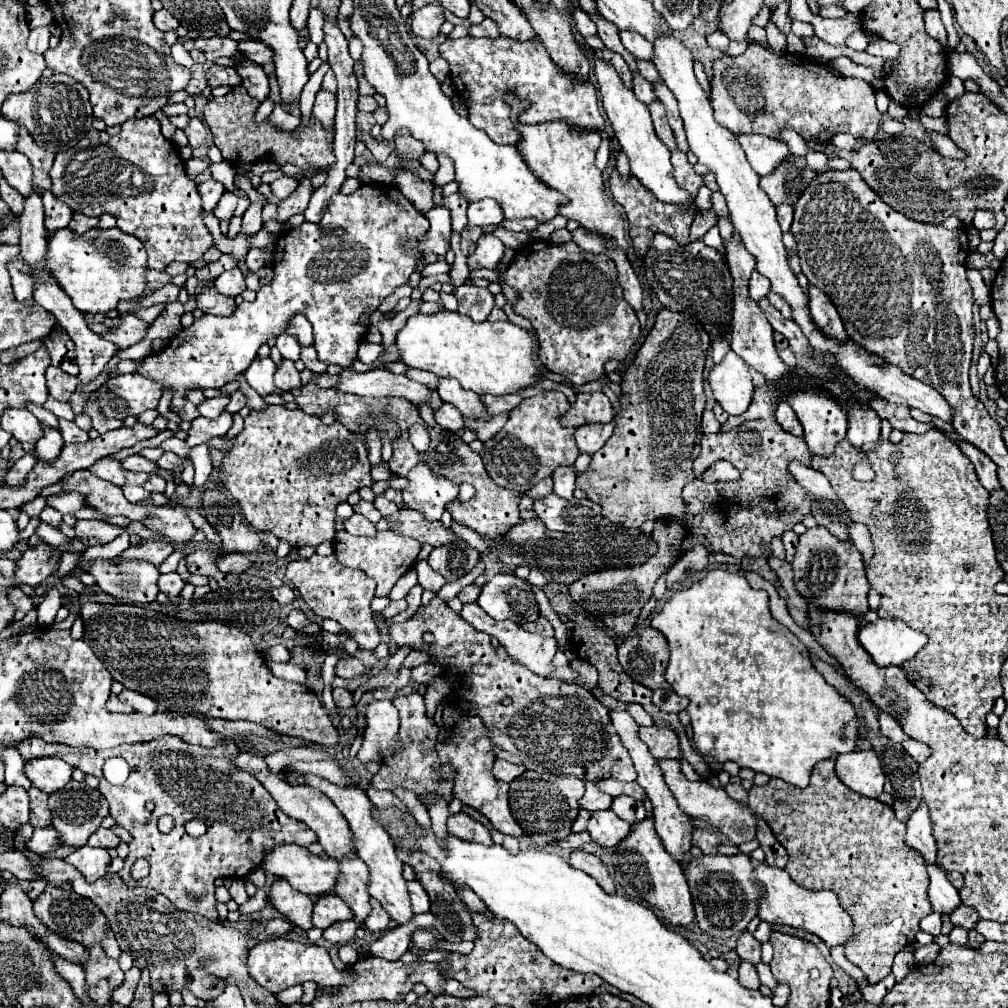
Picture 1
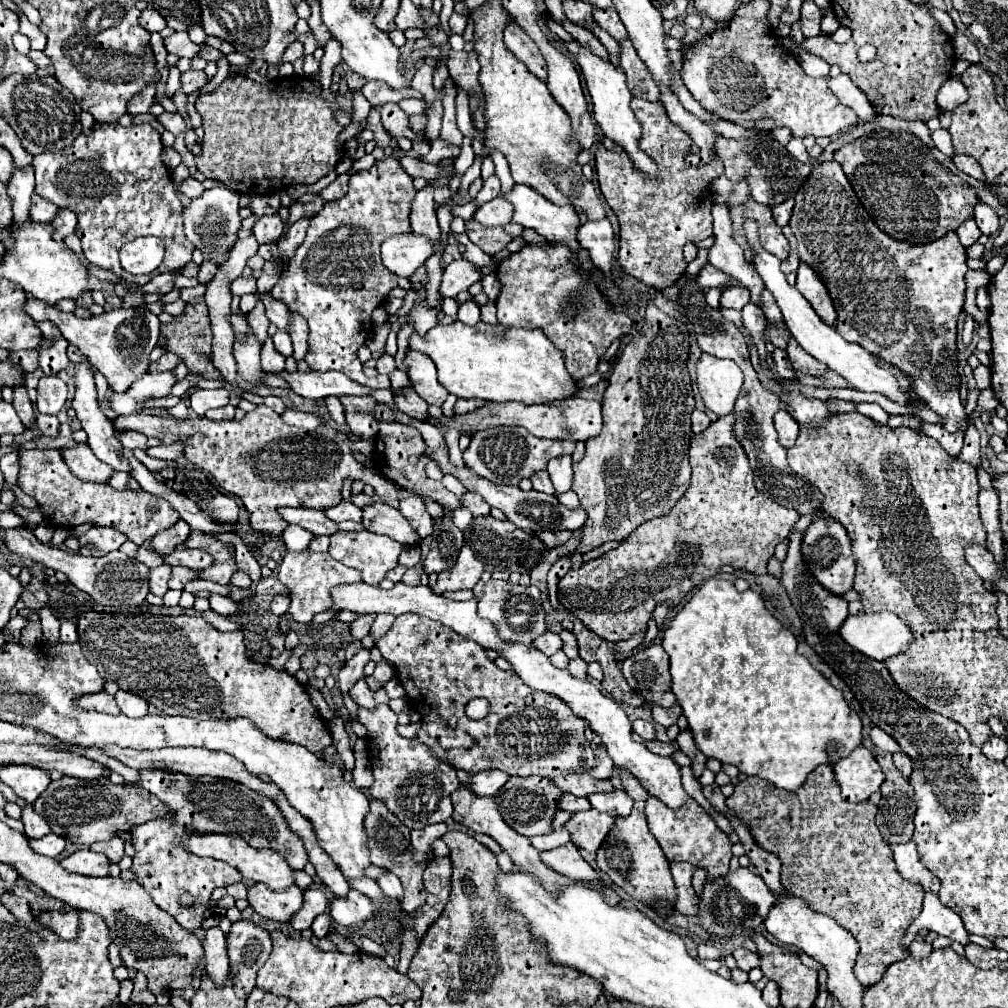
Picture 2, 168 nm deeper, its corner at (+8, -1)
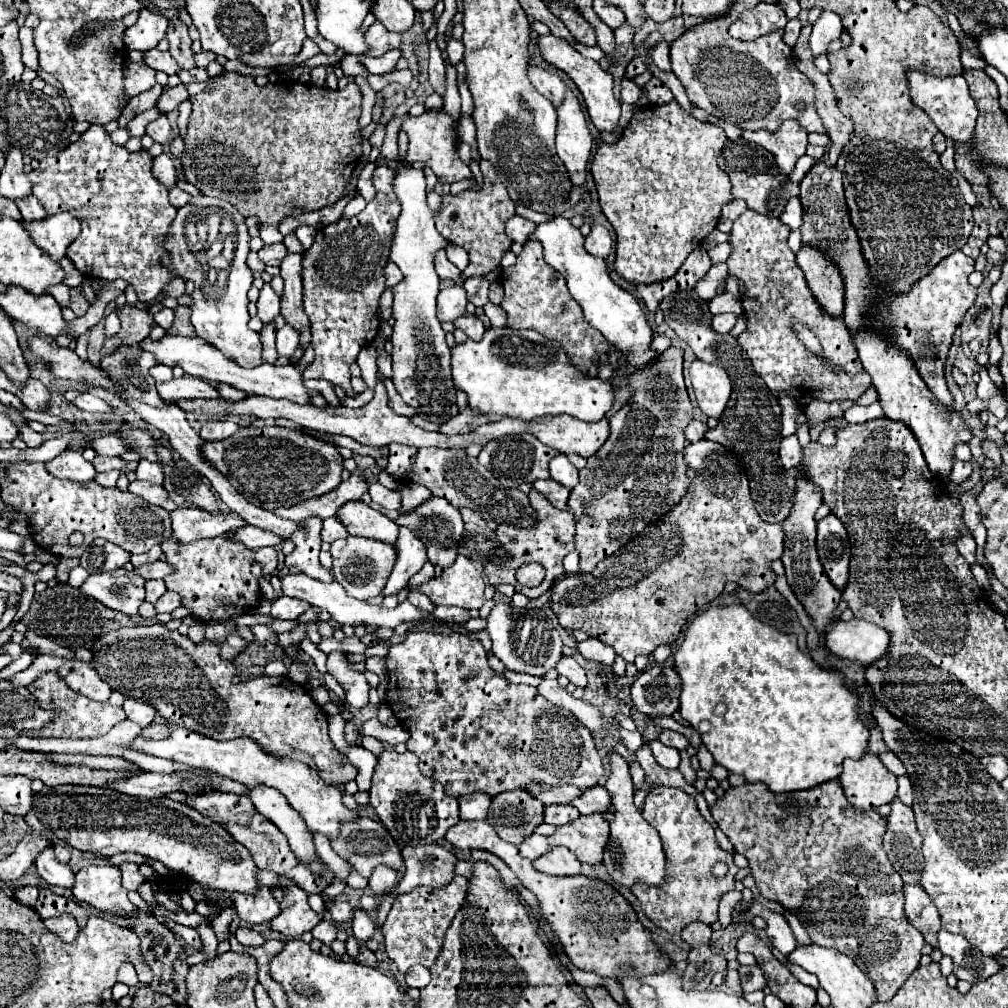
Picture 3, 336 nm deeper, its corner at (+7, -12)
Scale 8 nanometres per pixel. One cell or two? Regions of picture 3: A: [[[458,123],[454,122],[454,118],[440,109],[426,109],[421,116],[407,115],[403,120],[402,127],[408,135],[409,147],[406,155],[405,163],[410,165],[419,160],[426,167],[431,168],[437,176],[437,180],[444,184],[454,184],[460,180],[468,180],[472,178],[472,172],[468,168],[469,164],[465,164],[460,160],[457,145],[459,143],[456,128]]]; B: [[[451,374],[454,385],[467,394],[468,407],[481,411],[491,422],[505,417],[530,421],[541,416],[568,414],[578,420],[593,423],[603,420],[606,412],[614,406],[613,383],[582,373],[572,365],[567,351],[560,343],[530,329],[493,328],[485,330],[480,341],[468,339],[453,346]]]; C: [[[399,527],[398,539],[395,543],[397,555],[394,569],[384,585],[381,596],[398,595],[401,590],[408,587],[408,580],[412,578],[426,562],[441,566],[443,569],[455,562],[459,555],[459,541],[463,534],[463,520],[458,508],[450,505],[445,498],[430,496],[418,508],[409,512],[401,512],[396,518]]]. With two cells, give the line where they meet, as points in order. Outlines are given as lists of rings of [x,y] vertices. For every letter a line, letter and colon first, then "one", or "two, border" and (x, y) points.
A: one
B: one
C: two, border (399, 527), (402, 525), (407, 526), (413, 532), (424, 546), (426, 557), (429, 560)

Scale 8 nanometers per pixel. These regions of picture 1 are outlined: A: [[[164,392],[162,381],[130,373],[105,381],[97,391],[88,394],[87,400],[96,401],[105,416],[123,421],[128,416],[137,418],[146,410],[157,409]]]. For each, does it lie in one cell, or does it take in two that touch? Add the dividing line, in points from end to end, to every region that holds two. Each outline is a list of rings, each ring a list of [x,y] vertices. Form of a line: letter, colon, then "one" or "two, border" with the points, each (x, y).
A: one

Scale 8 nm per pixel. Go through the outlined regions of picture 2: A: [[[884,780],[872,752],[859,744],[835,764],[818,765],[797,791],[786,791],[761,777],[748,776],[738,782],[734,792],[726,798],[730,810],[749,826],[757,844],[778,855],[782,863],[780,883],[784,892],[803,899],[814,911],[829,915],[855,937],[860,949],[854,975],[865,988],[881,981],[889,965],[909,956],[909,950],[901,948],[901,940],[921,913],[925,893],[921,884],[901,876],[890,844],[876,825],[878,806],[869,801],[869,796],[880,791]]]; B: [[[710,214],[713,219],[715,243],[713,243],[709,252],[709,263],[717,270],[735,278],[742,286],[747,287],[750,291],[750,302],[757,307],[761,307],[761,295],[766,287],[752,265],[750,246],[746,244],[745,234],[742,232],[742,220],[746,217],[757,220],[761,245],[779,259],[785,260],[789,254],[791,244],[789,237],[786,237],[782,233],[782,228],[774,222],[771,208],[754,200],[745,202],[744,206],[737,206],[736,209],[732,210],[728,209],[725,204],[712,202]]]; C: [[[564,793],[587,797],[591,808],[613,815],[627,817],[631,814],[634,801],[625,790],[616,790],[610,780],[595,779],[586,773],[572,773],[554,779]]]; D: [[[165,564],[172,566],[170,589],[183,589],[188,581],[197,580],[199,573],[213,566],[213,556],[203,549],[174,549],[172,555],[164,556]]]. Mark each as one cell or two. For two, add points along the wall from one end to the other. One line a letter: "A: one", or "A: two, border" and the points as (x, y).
A: two, border (832, 765), (834, 779), (839, 787), (840, 796), (844, 800), (852, 802), (868, 800)
B: two, border (730, 210), (729, 216), (733, 225), (732, 236), (742, 249), (744, 257), (751, 264)
C: two, border (615, 790), (591, 793), (586, 796)
D: two, border (172, 566), (181, 565), (198, 570)

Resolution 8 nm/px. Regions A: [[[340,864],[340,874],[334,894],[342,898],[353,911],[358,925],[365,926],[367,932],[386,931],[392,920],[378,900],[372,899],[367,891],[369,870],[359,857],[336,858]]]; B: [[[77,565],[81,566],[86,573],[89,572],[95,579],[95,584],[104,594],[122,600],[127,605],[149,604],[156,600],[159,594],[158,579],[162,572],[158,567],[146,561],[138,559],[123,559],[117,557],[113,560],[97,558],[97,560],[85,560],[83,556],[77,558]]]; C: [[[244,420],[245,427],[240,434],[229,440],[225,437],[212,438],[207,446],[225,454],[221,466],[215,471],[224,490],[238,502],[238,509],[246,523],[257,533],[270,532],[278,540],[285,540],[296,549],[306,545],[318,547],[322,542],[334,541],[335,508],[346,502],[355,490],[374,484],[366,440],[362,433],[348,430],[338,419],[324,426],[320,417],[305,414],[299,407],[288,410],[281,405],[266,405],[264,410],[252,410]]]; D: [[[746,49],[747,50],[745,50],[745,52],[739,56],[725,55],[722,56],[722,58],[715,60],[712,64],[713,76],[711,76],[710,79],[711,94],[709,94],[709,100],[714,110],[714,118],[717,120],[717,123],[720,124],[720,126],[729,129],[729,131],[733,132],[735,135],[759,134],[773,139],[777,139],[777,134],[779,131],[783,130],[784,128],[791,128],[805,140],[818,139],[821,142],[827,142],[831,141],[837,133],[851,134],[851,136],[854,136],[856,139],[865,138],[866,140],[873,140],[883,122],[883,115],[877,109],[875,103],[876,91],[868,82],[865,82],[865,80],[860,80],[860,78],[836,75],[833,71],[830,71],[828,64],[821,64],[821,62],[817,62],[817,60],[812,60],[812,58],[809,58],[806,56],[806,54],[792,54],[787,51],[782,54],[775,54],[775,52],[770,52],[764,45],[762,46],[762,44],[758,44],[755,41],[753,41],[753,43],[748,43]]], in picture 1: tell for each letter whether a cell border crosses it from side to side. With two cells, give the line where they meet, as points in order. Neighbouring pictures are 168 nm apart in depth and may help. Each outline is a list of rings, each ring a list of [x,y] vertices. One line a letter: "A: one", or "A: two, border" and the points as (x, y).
A: two, border (372, 899), (369, 902), (370, 910), (363, 921), (363, 925)
B: one
C: one
D: one

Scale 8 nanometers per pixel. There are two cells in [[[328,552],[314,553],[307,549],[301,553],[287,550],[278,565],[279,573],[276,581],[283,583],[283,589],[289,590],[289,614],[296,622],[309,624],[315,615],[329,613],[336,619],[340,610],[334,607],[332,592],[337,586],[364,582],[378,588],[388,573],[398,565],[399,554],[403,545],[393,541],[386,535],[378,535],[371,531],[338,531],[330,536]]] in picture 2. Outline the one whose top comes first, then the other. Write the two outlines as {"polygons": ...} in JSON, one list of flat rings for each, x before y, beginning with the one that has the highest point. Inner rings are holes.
{"polygons":[[[338,531,330,536,329,555,344,565,361,571,363,582,378,588,378,585,386,579,388,573,398,565,399,554,403,545,393,541,386,535,378,535,371,531]],[[307,549,301,553,294,553,287,550,278,565,279,573,276,581,283,583,283,589,289,590,290,607,289,614,296,622,309,624,315,615,329,613,336,619,340,610,334,607,332,592,337,586,363,582,361,571,344,565,329,555,329,552,314,553]]]}

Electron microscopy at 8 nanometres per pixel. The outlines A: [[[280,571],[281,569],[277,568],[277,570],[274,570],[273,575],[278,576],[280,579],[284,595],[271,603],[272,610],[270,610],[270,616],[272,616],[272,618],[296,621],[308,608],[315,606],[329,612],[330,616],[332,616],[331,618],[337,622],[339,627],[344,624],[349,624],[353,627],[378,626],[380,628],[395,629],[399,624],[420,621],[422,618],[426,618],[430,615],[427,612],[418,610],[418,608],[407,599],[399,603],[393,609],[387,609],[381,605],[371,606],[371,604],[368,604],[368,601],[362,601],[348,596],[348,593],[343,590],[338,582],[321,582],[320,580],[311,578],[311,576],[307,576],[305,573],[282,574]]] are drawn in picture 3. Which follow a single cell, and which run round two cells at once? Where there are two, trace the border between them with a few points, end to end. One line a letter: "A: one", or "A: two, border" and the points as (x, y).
A: two, border (284, 595), (303, 599), (310, 606)

